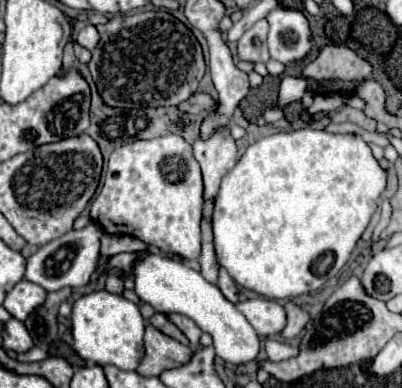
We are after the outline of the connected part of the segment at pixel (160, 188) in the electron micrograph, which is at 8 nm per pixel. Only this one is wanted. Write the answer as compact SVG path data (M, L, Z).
M168 134L114 150L104 186L90 206L90 218L108 234L128 234L186 260L198 258L202 174L192 156L192 146L182 136Z

